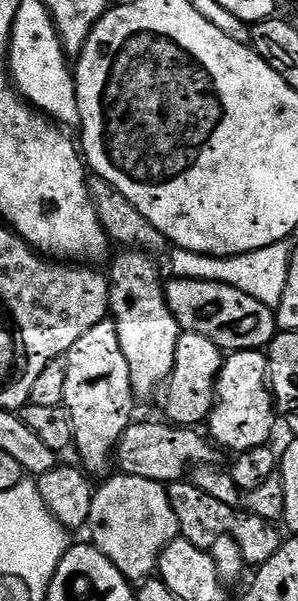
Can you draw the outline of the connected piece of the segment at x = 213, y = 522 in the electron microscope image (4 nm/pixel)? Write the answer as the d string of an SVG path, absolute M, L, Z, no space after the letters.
M189 480L170 483L167 486L167 495L173 512L177 512L180 535L189 544L210 551L211 546L217 544L217 540L232 537L241 548L244 563L251 568L264 566L279 551L280 527L276 523L261 520L261 516L253 516L229 508L229 504L221 504L218 500L213 500L209 492L201 492L201 488L197 488Z

